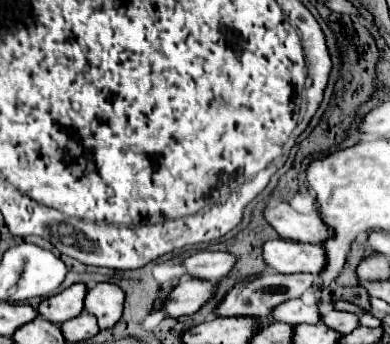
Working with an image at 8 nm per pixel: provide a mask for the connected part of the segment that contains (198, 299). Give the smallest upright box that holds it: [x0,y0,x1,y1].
[161,279,215,317]

